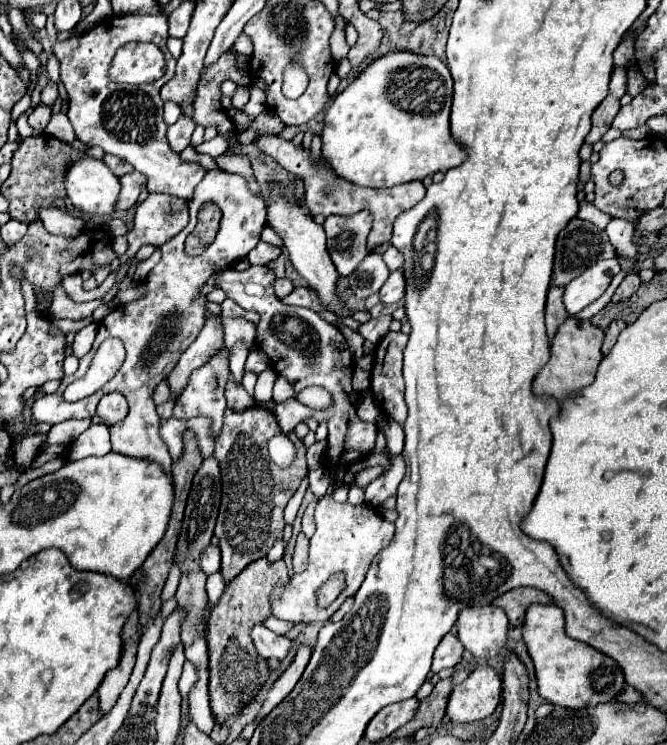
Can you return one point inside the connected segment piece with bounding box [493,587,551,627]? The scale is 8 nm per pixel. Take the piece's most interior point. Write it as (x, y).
(515, 602)

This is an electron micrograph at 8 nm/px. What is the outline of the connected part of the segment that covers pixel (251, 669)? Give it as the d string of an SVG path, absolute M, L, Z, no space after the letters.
M257 559L243 571L243 575L239 575L239 579L235 579L235 583L225 587L223 597L211 609L205 635L209 647L209 699L211 713L219 725L239 717L241 709L255 699L269 677L267 659L259 657L255 651L251 629L271 617L271 593L287 581L289 575L283 559L273 565L267 559Z

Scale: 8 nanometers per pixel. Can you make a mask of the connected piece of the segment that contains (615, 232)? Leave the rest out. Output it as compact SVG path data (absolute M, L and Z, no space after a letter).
M611 219L611 223L605 227L605 233L611 239L611 245L615 247L617 255L623 255L625 259L635 259L637 247L633 245L633 223L627 219Z

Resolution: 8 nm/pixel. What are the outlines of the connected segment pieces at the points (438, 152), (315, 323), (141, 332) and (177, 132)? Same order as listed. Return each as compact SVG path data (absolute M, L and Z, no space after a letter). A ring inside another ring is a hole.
M397 51L373 61L341 95L333 99L333 105L325 115L323 159L333 171L363 187L395 187L415 179L425 179L437 171L449 171L467 159L465 147L461 147L449 131L449 111L453 99L453 77L449 67L435 57L411 55Z
M251 265L245 271L235 271L235 269L219 271L217 285L237 305L241 305L243 309L253 309L261 315L261 321L257 325L257 347L261 347L267 353L267 357L271 359L271 367L279 371L279 375L285 377L293 385L295 393L299 393L301 389L309 385L319 385L319 387L325 387L335 399L335 407L327 411L313 411L309 407L303 407L295 397L291 397L279 403L273 411L279 421L279 427L283 429L283 433L289 433L307 417L315 417L319 423L325 421L329 427L329 445L325 451L325 465L337 467L337 465L359 463L367 459L369 453L373 453L375 449L377 425L361 421L355 413L361 395L351 385L353 355L347 347L347 341L339 333L339 329L323 321L319 313L281 303L273 291L273 281L275 281L275 275L269 267Z
M209 171L205 175L203 183L199 183L199 189L195 189L195 199L189 201L189 217L191 217L189 225L179 235L175 235L165 245L161 245L163 259L159 261L159 265L155 265L155 269L145 279L147 293L143 297L139 297L137 301L129 301L129 303L115 307L99 323L95 343L93 343L91 351L85 357L81 357L77 373L63 377L61 385L55 393L43 395L31 407L31 419L35 423L55 425L55 423L61 423L67 419L91 419L95 415L97 403L103 395L121 393L129 403L129 413L123 421L111 426L112 451L157 461L165 473L169 474L171 473L172 458L165 441L159 435L159 419L157 419L157 411L155 411L155 403L153 403L155 387L169 377L169 373L175 369L181 353L195 341L195 337L203 329L207 295L203 295L201 289L205 287L207 279L213 273L217 273L219 269L231 267L233 261L247 255L259 243L261 231L267 221L267 205L263 199L259 199L257 195L253 195L247 189L247 183L241 175L231 175L225 171ZM205 203L219 205L219 209L223 213L217 241L213 241L199 257L189 257L183 253L183 243L195 227L197 211ZM107 337L119 337L125 343L125 349L127 349L125 363L121 365L117 375L105 387L101 387L97 393L93 393L91 397L85 397L81 401L67 403L63 399L65 387L85 375L85 371L89 369L91 359L95 355L95 347L99 347Z
M181 113L177 123L173 123L167 129L167 141L171 143L171 149L181 153L185 147L189 147L191 145L193 129L195 129L195 121L187 113Z

